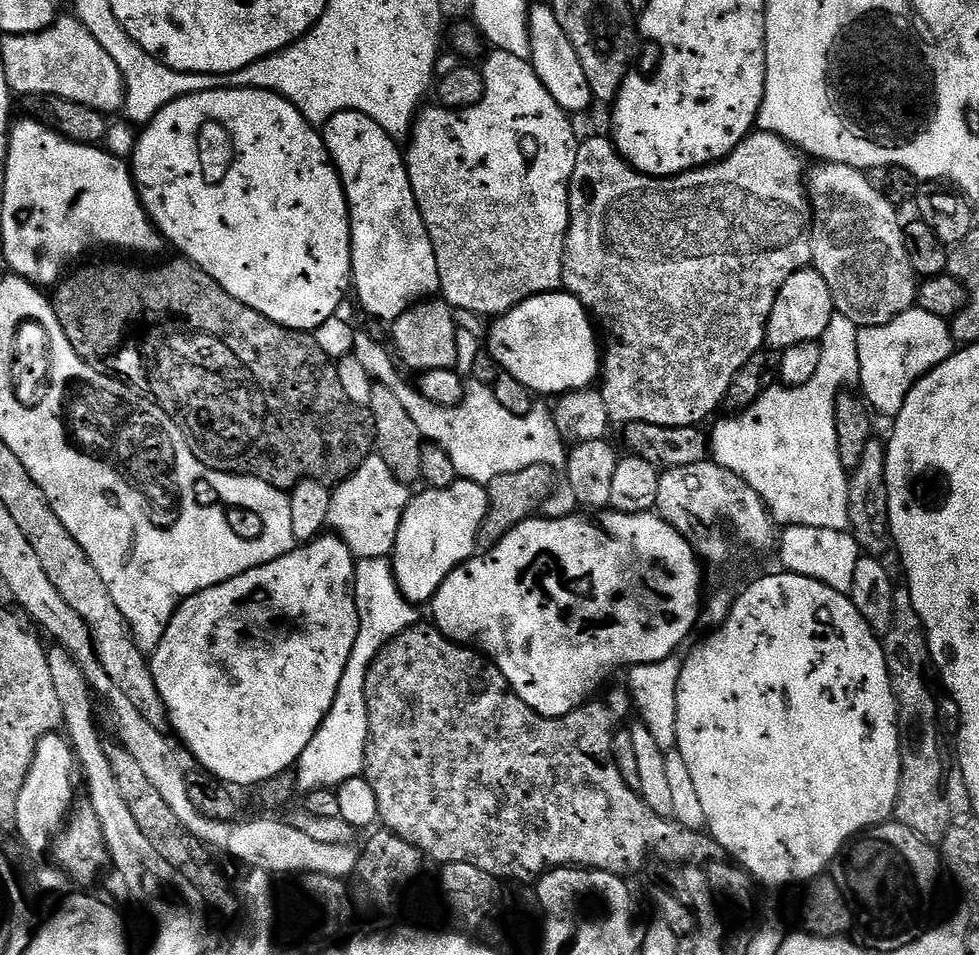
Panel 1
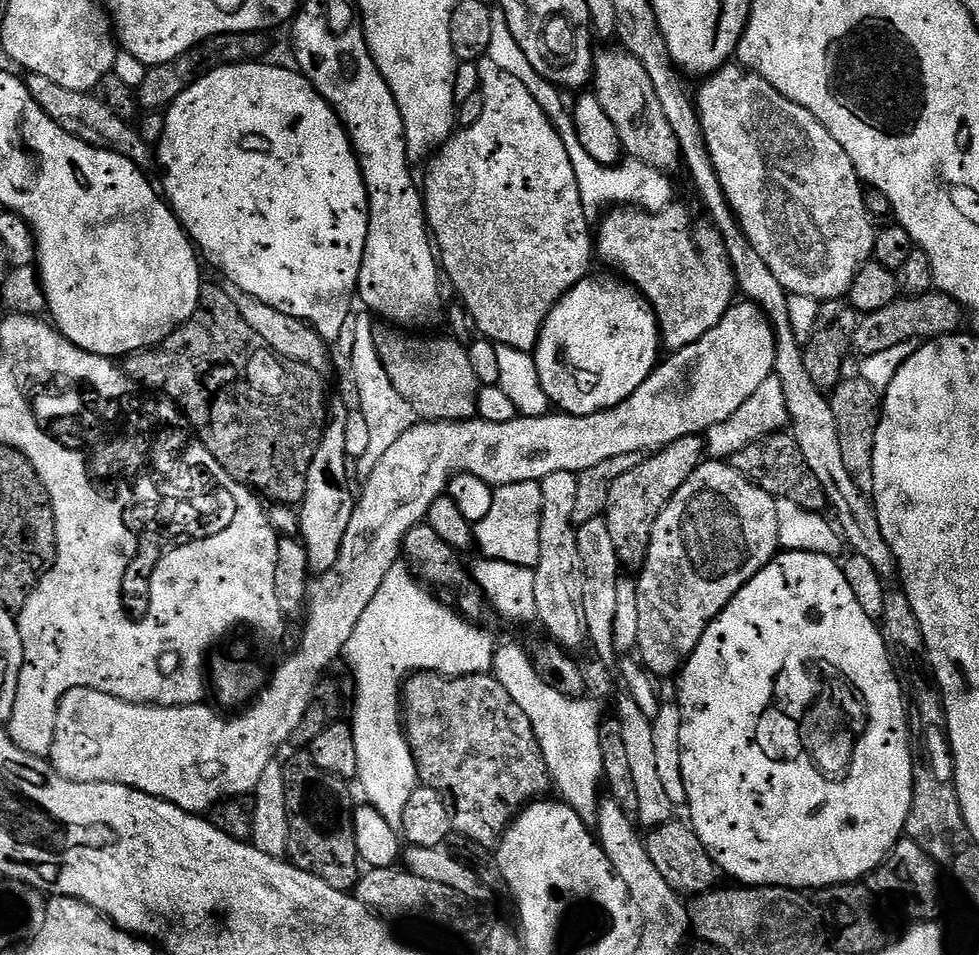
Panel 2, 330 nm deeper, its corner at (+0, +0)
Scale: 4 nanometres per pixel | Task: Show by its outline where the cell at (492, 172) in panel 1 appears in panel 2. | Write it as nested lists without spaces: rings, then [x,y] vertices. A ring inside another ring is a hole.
[[[490,59],[479,61],[480,86],[479,91],[484,94],[482,118],[474,122],[474,126],[460,128],[449,140],[436,151],[435,156],[427,161],[428,173],[422,176],[422,195],[424,198],[424,217],[428,219],[428,230],[434,241],[435,251],[438,253],[438,263],[446,274],[450,276],[456,287],[459,303],[465,304],[474,314],[477,333],[487,338],[493,344],[514,346],[523,352],[532,352],[536,347],[536,340],[544,325],[544,319],[556,303],[568,293],[578,281],[589,275],[588,268],[594,261],[594,236],[588,232],[589,217],[584,215],[582,194],[578,190],[578,178],[574,178],[574,166],[570,166],[570,154],[566,154],[566,146],[562,146],[562,138],[556,133],[548,115],[538,106],[534,94],[526,90],[522,82],[518,82],[513,75],[506,73],[496,66]]]

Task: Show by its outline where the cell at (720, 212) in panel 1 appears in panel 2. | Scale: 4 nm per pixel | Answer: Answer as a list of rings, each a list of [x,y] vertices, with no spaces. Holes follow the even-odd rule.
[[[673,202],[661,212],[645,212],[642,208],[616,206],[605,211],[600,222],[600,229],[595,229],[594,232],[595,255],[599,259],[601,256],[610,267],[617,268],[612,270],[644,295],[656,315],[661,345],[669,353],[698,342],[702,334],[718,326],[718,322],[734,303],[732,295],[737,295],[736,276],[732,273],[732,263],[725,256],[724,245],[719,239],[704,240],[701,244],[696,241],[696,236],[692,233],[692,220],[680,202]]]

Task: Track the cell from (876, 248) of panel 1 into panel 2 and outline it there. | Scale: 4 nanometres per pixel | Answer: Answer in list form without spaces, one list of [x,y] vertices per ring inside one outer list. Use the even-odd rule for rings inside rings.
[[[729,62],[723,68],[717,68],[701,84],[704,85],[701,86],[700,93],[695,93],[694,103],[696,111],[700,113],[700,125],[704,131],[708,153],[714,162],[714,170],[718,170],[718,182],[722,182],[722,190],[726,190],[726,198],[730,202],[732,211],[736,213],[740,229],[746,234],[746,238],[750,238],[754,250],[762,254],[762,262],[770,266],[770,274],[774,274],[774,278],[778,278],[785,292],[793,297],[805,296],[808,300],[816,300],[815,302],[847,297],[858,270],[863,264],[872,260],[874,238],[878,231],[877,225],[866,210],[865,185],[856,173],[854,162],[850,162],[850,154],[846,154],[846,150],[842,150],[842,146],[834,142],[830,130],[826,130],[826,126],[822,126],[822,122],[818,122],[818,118],[810,114],[810,110],[798,106],[798,102],[790,102],[790,98],[774,90],[774,86],[770,86],[770,82],[766,82],[766,78],[762,78],[759,72],[750,72],[739,63]]]

